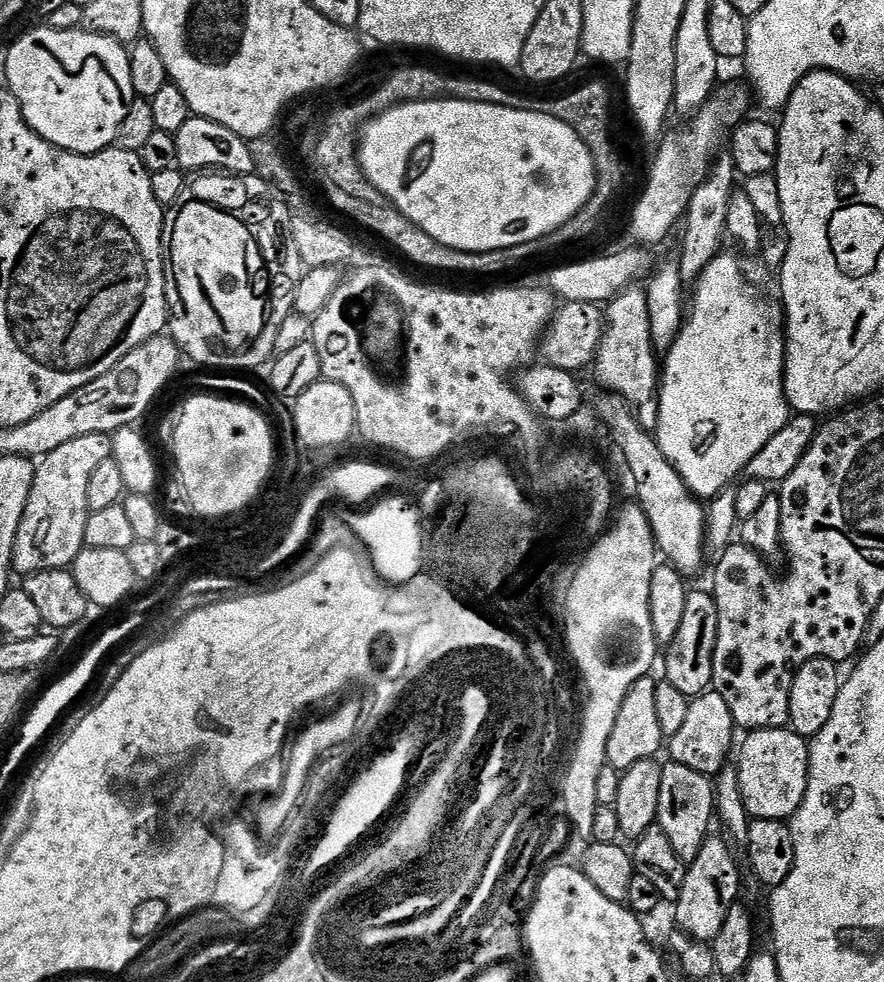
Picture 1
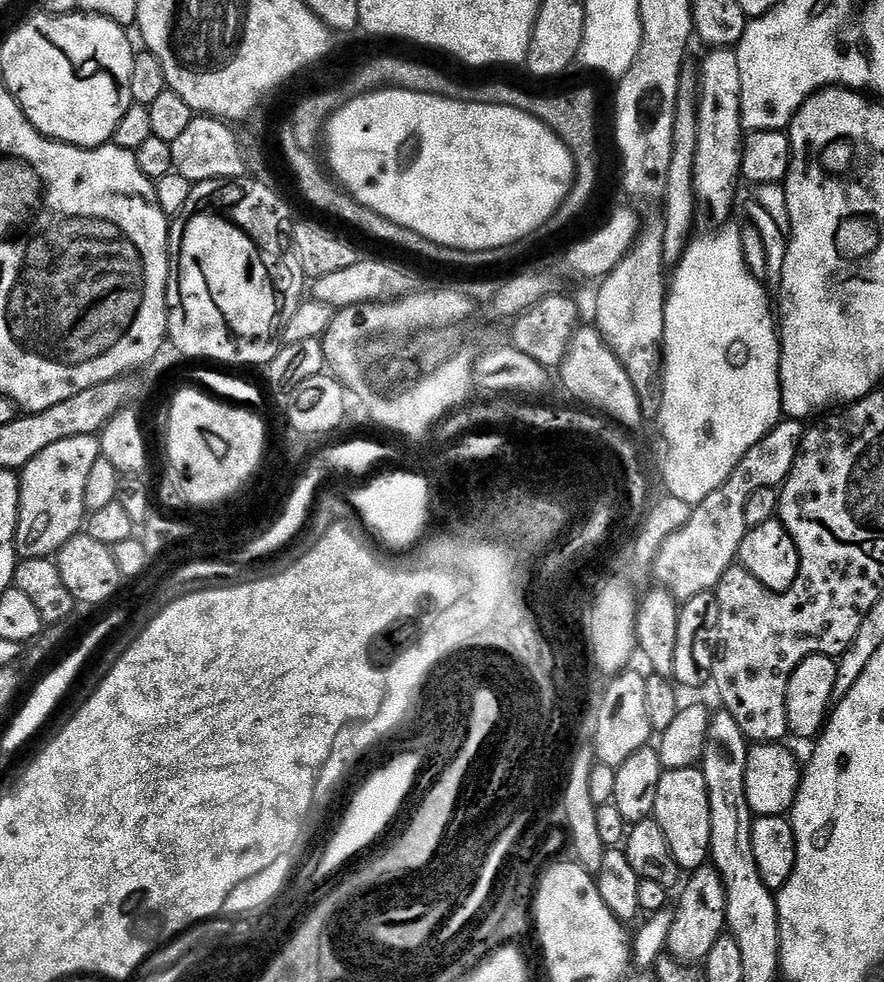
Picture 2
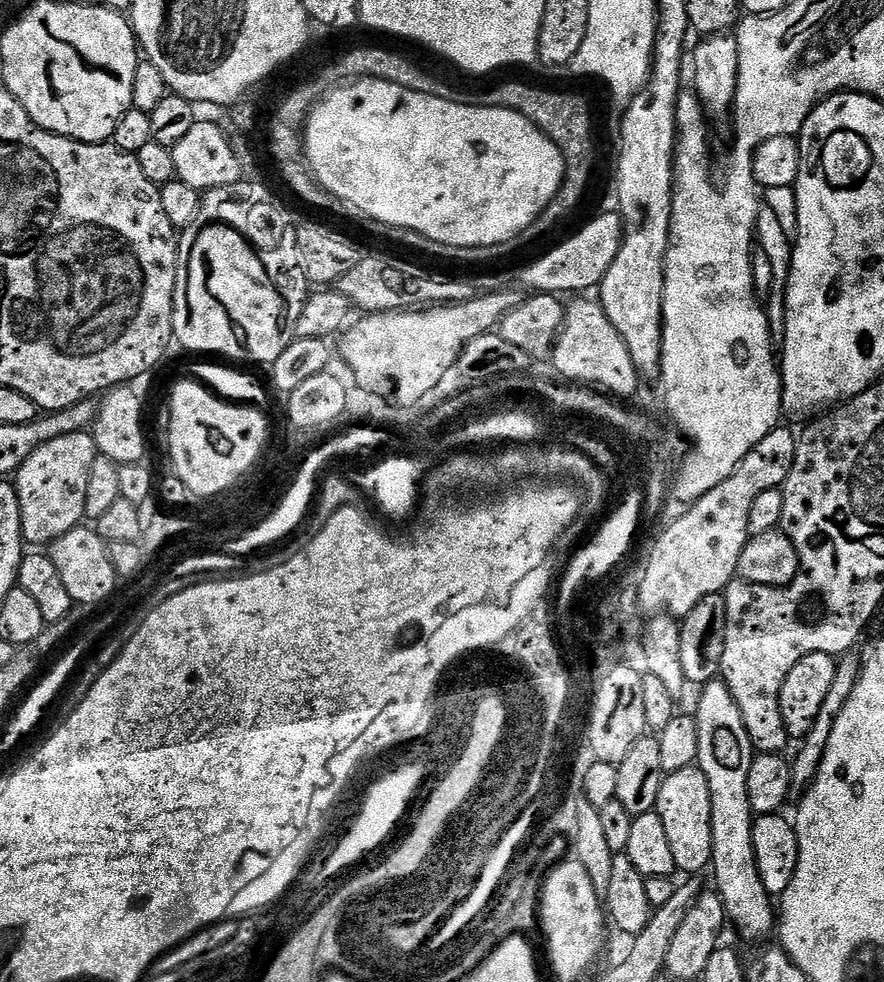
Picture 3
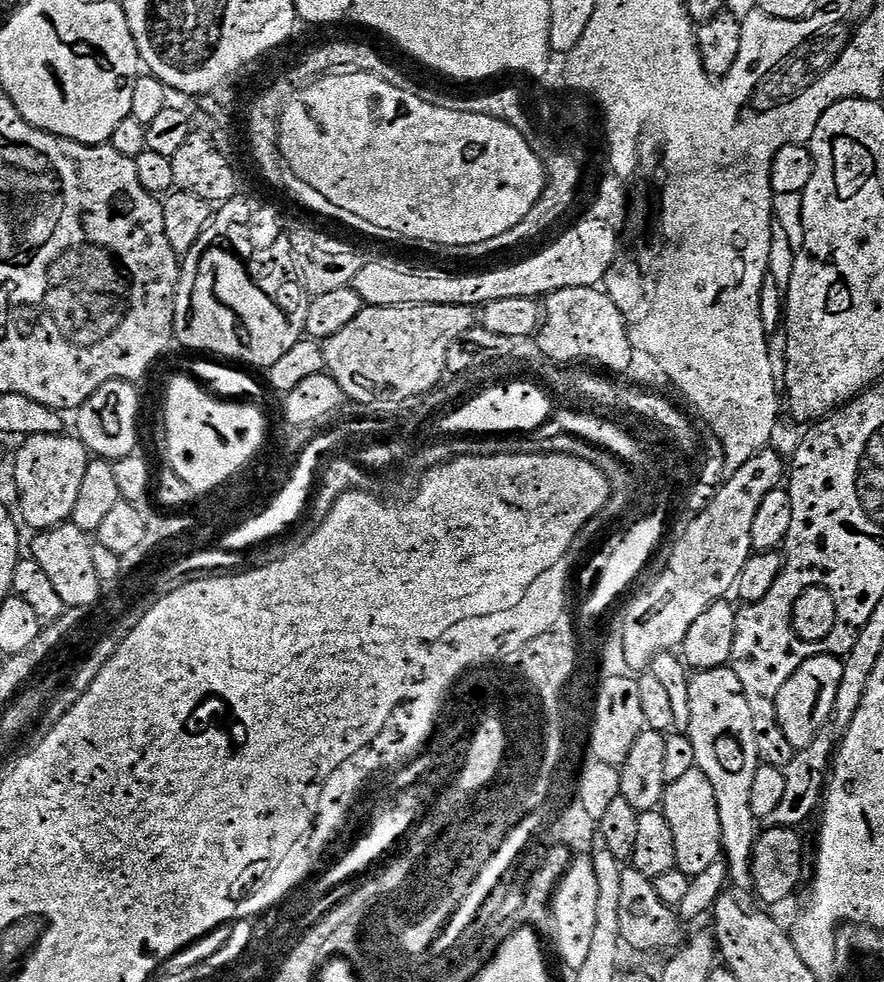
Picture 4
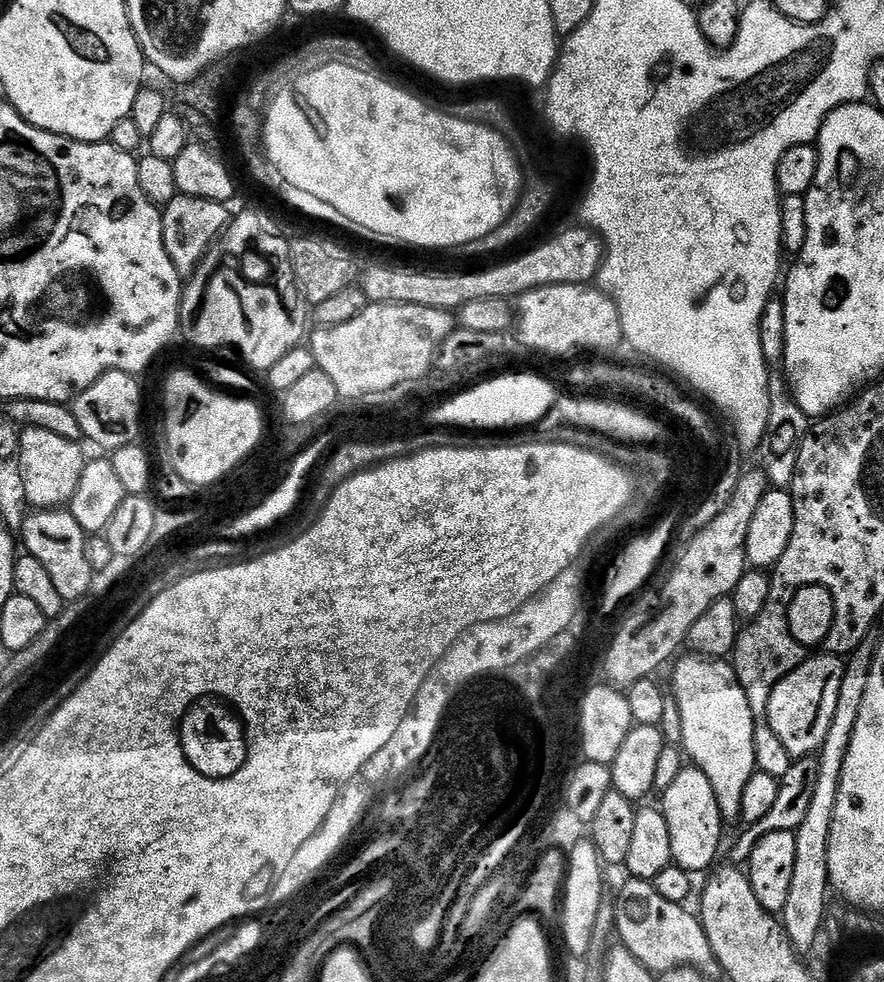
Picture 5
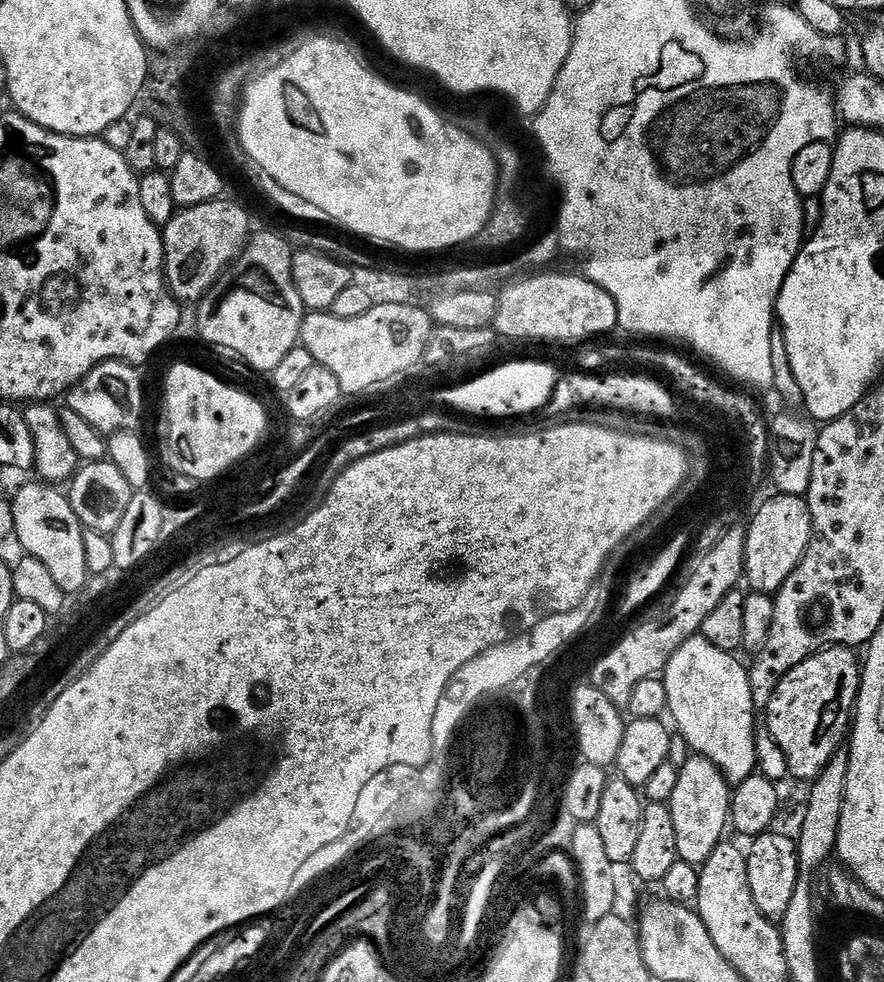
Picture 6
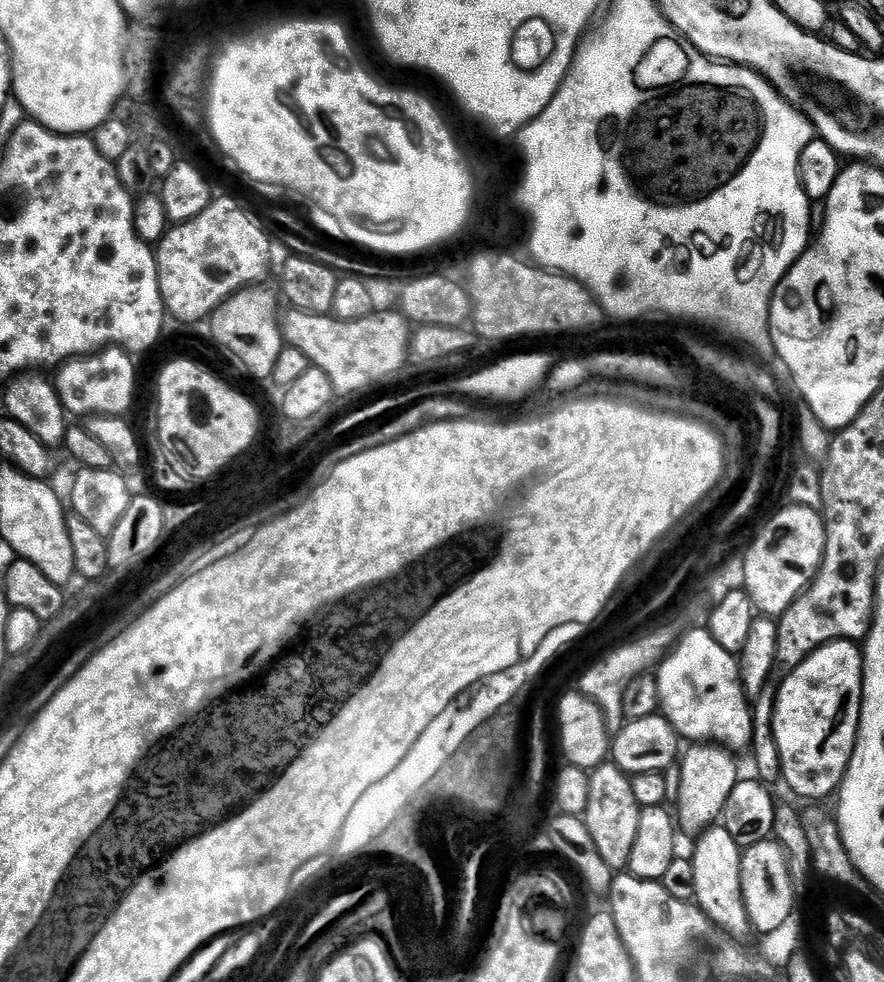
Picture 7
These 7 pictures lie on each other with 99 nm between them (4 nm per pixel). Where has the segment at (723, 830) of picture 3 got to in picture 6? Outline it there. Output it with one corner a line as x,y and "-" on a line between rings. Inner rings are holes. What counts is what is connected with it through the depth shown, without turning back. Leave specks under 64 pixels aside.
699,634
692,636
670,658
665,666
662,679
666,686
668,712
672,716
671,723
675,731
684,736
689,749
693,753
705,756
714,764
728,780
729,785
741,784
756,772
756,725
758,710
754,706
754,698
750,694
750,678
748,668
736,661
737,657
726,650
718,650
718,646
710,646
706,638

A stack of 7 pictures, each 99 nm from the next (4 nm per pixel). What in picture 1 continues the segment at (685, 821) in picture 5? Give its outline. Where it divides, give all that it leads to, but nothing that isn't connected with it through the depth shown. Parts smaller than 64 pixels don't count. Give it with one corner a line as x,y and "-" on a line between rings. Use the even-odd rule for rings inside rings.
675,762
665,763
662,767
662,790
658,794
658,827
670,838
670,846
674,846
674,854
684,861
685,865
698,858
698,850
702,850
704,841
710,835
712,820
714,824
714,809
716,794
711,779
698,770
690,770
690,766
682,766

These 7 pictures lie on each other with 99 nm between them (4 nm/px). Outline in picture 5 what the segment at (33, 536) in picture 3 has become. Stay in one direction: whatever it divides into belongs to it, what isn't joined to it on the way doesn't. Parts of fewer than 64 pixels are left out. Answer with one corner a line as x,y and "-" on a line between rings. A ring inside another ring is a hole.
25,427
20,434
18,459
25,476
27,503
36,510
60,510
78,490
78,478
86,463
86,455
77,442
59,437
48,429

